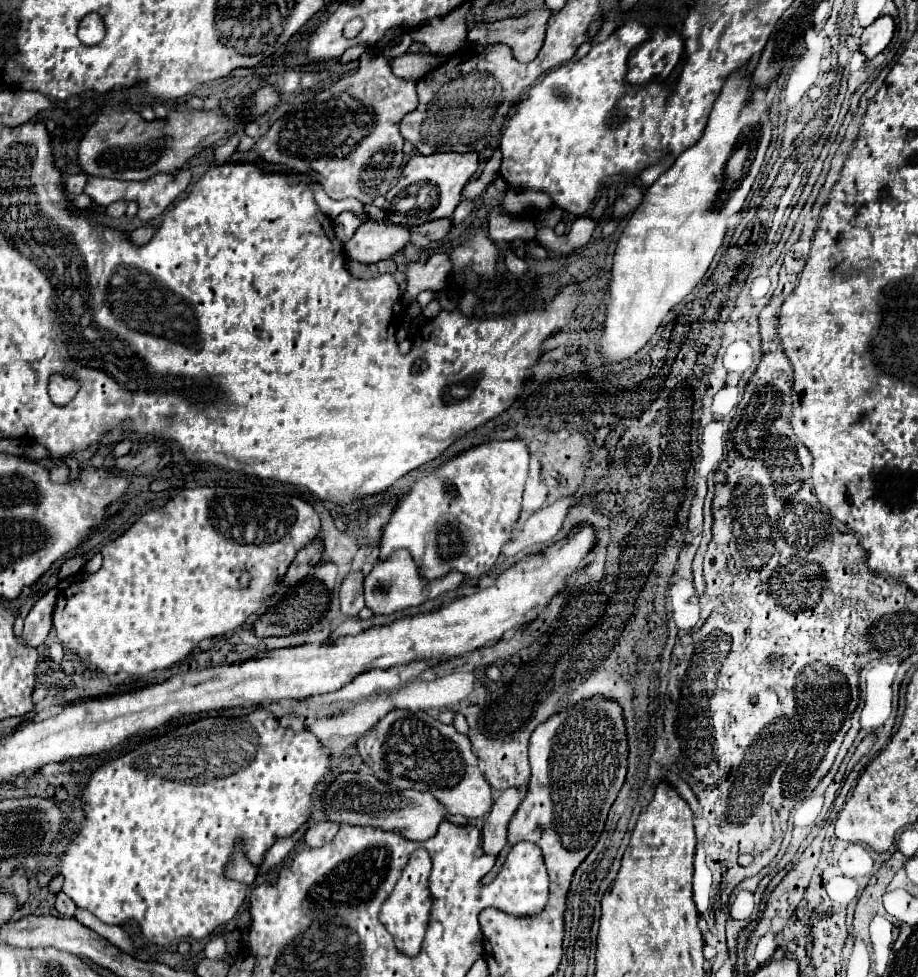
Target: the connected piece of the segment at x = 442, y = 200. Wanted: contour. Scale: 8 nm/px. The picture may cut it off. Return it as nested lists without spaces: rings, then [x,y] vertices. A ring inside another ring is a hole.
[[[478,153],[415,155],[406,163],[396,189],[392,187],[390,193],[388,193],[388,207],[390,207],[390,213],[394,213],[394,223],[400,223],[400,225],[420,225],[420,223],[426,223],[426,221],[450,217],[454,213],[454,209],[458,207],[458,203],[462,201],[462,189],[466,187],[470,177],[476,173],[476,169],[478,169]]]

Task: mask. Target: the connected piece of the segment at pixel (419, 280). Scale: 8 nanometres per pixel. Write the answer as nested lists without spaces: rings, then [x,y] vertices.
[[[436,253],[428,259],[426,265],[418,265],[416,261],[406,261],[406,291],[404,301],[406,307],[412,307],[420,291],[426,289],[444,289],[450,275],[450,261],[446,253]]]

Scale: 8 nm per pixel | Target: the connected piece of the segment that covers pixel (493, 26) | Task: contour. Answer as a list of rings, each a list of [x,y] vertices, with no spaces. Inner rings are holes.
[[[542,7],[532,9],[520,17],[508,17],[494,23],[480,23],[470,29],[468,39],[482,45],[506,43],[518,61],[532,61],[544,43],[546,21],[550,19],[550,15],[550,9]]]

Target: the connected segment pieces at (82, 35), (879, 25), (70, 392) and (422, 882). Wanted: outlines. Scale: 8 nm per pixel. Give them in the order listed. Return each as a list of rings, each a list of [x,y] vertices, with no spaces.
[[[86,15],[82,21],[80,21],[80,27],[78,27],[78,39],[84,43],[84,45],[96,45],[104,39],[106,35],[106,27],[102,23],[102,17],[100,15]]]
[[[882,15],[872,25],[864,27],[860,37],[860,51],[868,59],[872,59],[888,47],[892,37],[894,37],[894,19],[890,15]]]
[[[54,375],[50,379],[50,399],[56,403],[56,405],[64,405],[68,401],[74,399],[78,387],[76,387],[76,381],[74,379],[68,379],[68,377],[62,377],[62,375]]]
[[[416,849],[410,855],[408,865],[402,871],[402,877],[398,879],[394,891],[386,899],[380,911],[380,921],[388,929],[388,933],[394,937],[394,943],[400,953],[408,957],[416,957],[422,947],[422,939],[426,935],[426,927],[430,921],[430,909],[432,909],[432,893],[428,887],[430,877],[430,855],[426,849]]]

